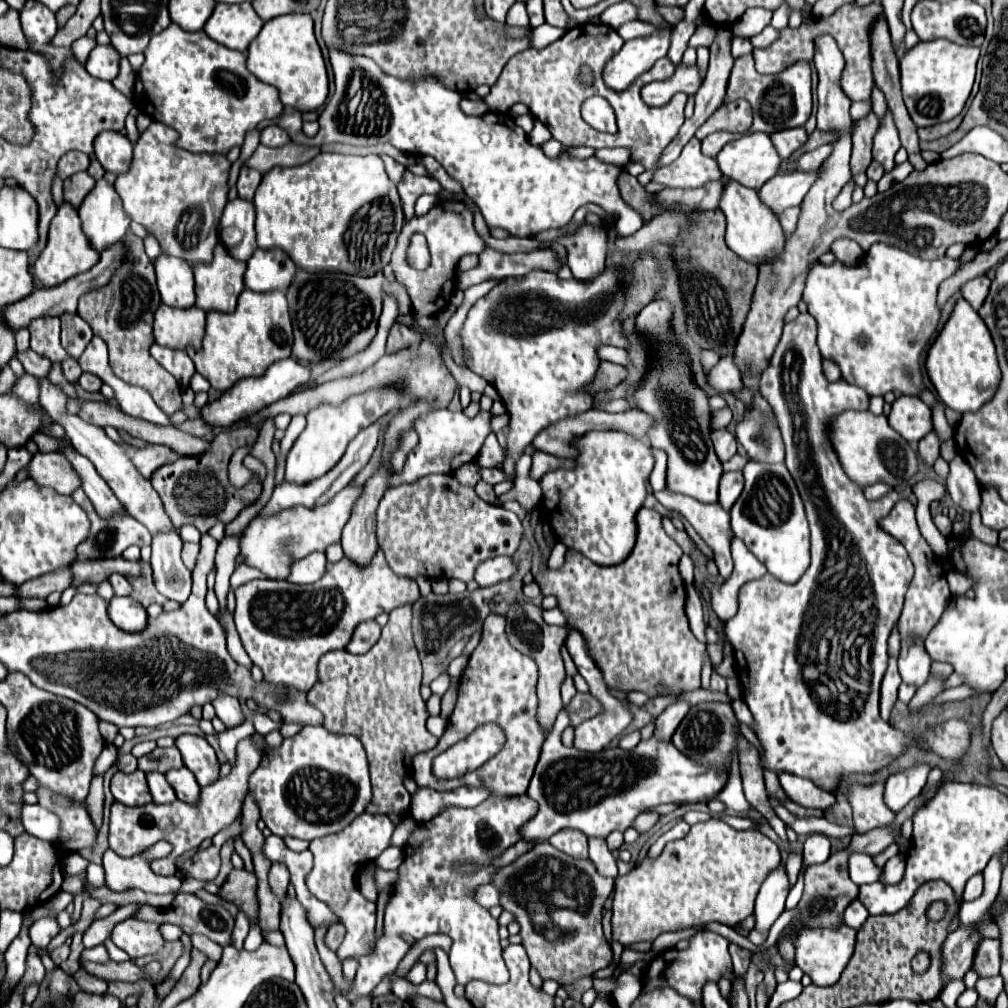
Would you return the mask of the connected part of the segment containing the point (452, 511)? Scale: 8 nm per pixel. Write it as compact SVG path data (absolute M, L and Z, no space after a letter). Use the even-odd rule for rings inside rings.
M426 475L414 483L402 483L386 491L378 507L378 545L384 551L388 565L398 575L416 579L418 575L428 579L462 579L470 581L480 561L512 555L522 539L522 523L516 513L504 507L482 501L472 487L460 485L454 475Z

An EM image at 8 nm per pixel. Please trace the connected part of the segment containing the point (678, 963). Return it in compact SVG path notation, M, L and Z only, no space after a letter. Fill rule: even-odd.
M698 931L696 935L692 935L688 939L688 949L684 949L684 951L666 949L666 951L658 953L658 957L652 959L652 963L646 969L648 973L644 975L644 991L642 993L652 991L654 987L662 985L662 987L676 989L680 995L684 995L692 1003L700 1003L702 1001L702 987L708 981L718 983L718 979L732 973L732 959L728 953L728 945L730 945L730 941L718 933ZM652 971L664 971L664 973L660 975L660 979L656 979L656 977L652 977Z

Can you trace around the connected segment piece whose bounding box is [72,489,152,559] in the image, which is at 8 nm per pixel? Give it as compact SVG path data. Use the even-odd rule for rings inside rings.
M76 489L76 491L72 493L72 499L74 499L74 501L88 513L88 519L90 519L90 523L92 523L90 537L88 537L86 541L82 541L82 543L76 547L78 559L106 559L106 557L120 557L122 551L124 551L126 547L130 547L130 545L138 545L138 547L146 547L146 545L150 545L150 539L152 539L150 531L148 531L142 523L138 523L132 515L128 515L128 511L118 511L118 513L114 513L110 519L102 519L102 517L96 513L92 501L86 497L86 493L84 493L82 489Z

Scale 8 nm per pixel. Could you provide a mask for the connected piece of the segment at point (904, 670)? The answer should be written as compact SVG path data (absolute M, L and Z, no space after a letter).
M904 647L898 657L898 669L906 685L922 687L930 677L930 655L922 647Z

